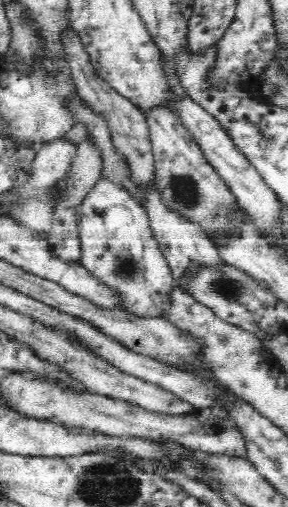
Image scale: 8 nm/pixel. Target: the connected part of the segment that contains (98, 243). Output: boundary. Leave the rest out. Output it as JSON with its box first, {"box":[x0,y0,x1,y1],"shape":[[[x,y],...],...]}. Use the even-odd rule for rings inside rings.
{"box":[80,175,176,317],"shape":[[[102,175],[98,182],[94,185],[94,188],[89,192],[89,195],[86,195],[84,201],[82,202],[80,214],[80,239],[81,239],[81,265],[86,268],[86,271],[103,286],[106,287],[113,295],[118,299],[116,304],[120,305],[128,313],[138,314],[142,316],[156,317],[164,315],[171,307],[174,302],[174,291],[176,291],[176,283],[173,278],[173,273],[171,267],[169,266],[168,260],[165,258],[165,255],[162,253],[159,241],[156,238],[156,235],[153,234],[154,229],[152,228],[152,220],[150,220],[150,214],[148,210],[144,208],[143,203],[140,203],[134,196],[132,192],[126,189],[124,184],[118,184],[114,180],[110,179],[110,176]]]}

